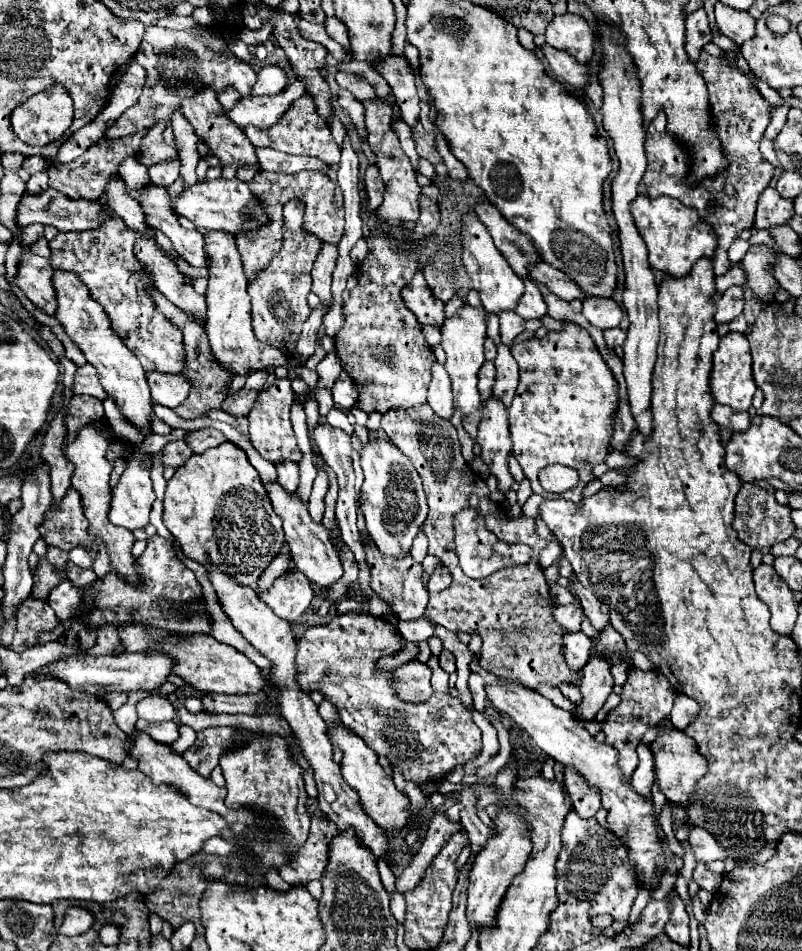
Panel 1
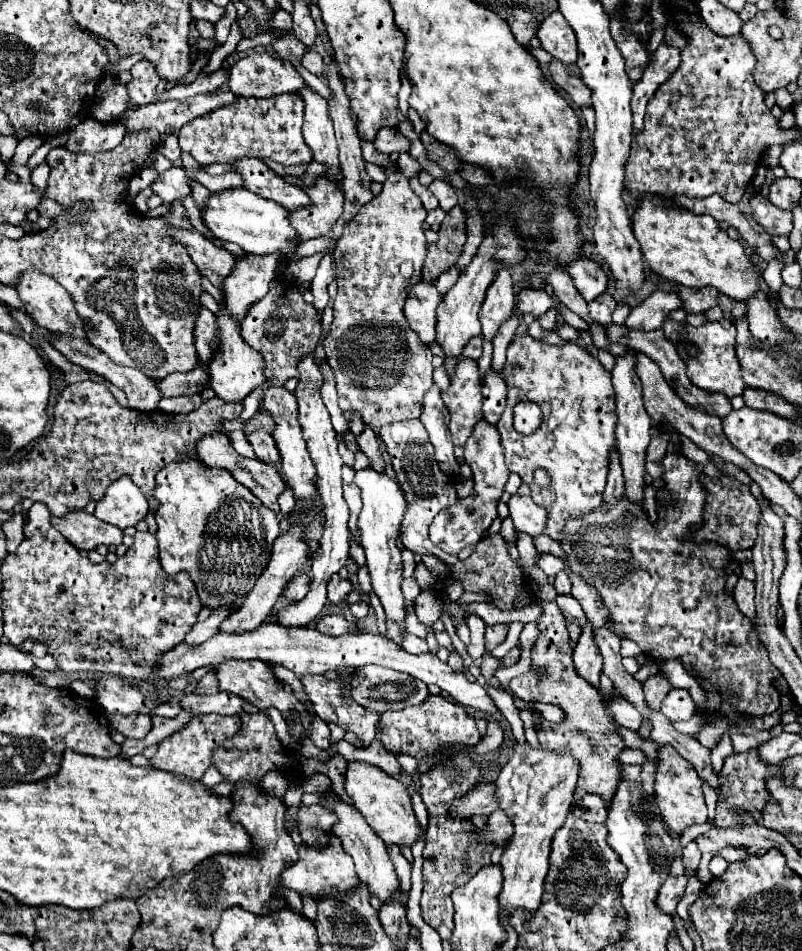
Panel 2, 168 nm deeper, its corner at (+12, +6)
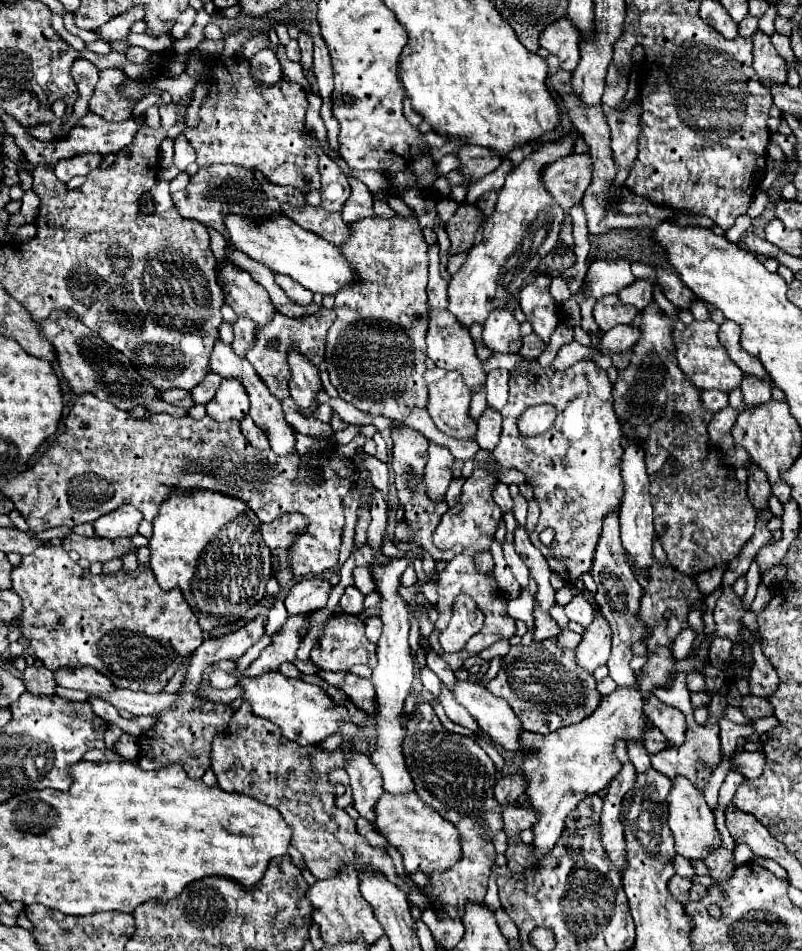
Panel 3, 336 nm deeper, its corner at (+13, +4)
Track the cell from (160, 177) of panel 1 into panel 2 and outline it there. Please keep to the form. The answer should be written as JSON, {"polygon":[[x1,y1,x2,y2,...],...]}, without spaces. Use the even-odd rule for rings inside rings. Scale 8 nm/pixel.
{"polygon":[[170,168,158,174,158,178,150,184,150,190,158,194,164,202,180,200,186,194,190,194,190,186,188,186,188,180,182,168]]}

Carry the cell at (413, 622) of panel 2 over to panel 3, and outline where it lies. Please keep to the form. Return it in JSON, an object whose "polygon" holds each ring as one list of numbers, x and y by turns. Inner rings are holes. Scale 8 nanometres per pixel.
{"polygon":[[433,650,429,652,429,656,427,656,427,666,441,678,441,682,453,692,453,686,455,686,455,682,457,682,457,678,455,678,455,674,453,674,453,670,441,660,441,656,439,654,435,654]]}

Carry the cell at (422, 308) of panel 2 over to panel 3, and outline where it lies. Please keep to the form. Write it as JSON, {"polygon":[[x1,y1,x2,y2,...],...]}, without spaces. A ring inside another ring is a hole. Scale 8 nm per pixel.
{"polygon":[[431,310,429,332,427,332,427,356,435,362,435,366,439,366,443,370,461,372,461,376,471,392,477,392,481,388,481,384,485,382,485,370,483,370,481,360,475,354,475,344,469,334,469,328,463,328,463,324,459,324,459,320,455,320,455,316,451,316,451,312,447,312,447,310,445,312]]}

